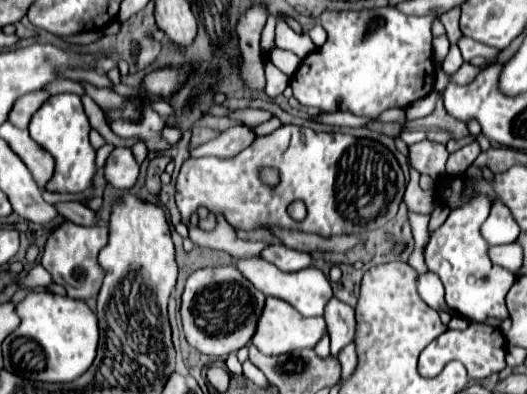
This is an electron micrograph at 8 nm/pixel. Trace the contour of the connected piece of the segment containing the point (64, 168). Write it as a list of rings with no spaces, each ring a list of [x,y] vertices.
[[[73,93],[53,95],[39,109],[39,113],[33,115],[33,119],[29,123],[29,133],[55,159],[55,173],[53,173],[51,181],[45,185],[47,191],[51,191],[51,193],[83,193],[85,189],[89,189],[93,185],[93,179],[97,175],[97,165],[95,165],[95,149],[89,141],[89,131],[91,131],[91,125],[85,115],[81,97],[73,95]]]

